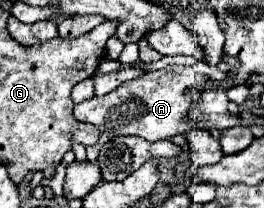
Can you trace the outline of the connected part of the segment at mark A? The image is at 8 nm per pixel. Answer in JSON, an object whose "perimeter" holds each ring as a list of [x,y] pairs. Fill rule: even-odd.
{"perimeter":[[[167,66],[157,72],[147,72],[135,80],[127,80],[119,88],[101,98],[91,98],[83,104],[77,104],[73,116],[79,122],[93,124],[101,132],[99,142],[87,148],[87,160],[95,164],[101,146],[117,136],[139,136],[147,142],[157,142],[187,132],[187,128],[193,128],[193,124],[187,124],[187,108],[191,108],[193,104],[191,86],[193,86],[191,68]]]}

